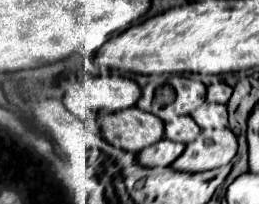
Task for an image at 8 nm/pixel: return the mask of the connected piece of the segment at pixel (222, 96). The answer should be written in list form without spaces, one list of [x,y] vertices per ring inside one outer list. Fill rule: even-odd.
[[[211,83],[207,87],[207,101],[217,101],[217,103],[227,103],[231,97],[233,89],[225,83]]]

